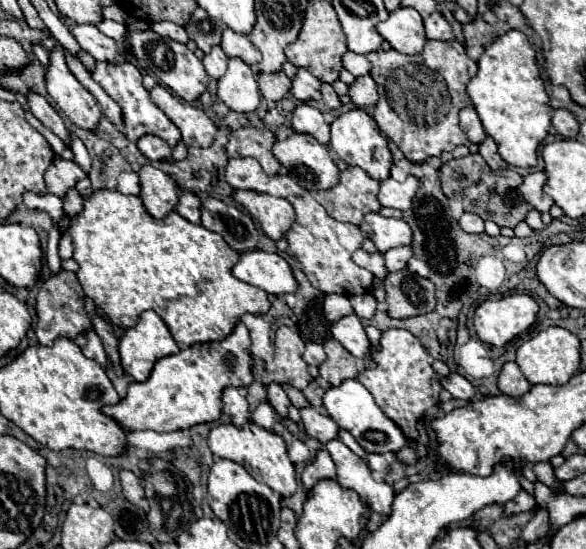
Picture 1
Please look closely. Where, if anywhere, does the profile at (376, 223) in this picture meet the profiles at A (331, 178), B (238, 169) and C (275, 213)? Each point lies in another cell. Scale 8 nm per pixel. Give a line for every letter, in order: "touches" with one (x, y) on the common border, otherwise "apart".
A: apart
B: touches (361, 231)
C: apart

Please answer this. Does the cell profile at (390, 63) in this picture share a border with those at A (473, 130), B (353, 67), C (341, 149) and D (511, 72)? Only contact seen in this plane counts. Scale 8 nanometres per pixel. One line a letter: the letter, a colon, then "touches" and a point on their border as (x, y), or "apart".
A: touches (460, 125)
B: touches (370, 64)
C: touches (377, 126)
D: touches (468, 83)

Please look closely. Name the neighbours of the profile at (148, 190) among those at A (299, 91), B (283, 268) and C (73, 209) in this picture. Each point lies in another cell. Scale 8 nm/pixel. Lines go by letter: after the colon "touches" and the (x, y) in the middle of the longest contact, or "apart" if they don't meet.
A: apart
B: apart
C: apart

